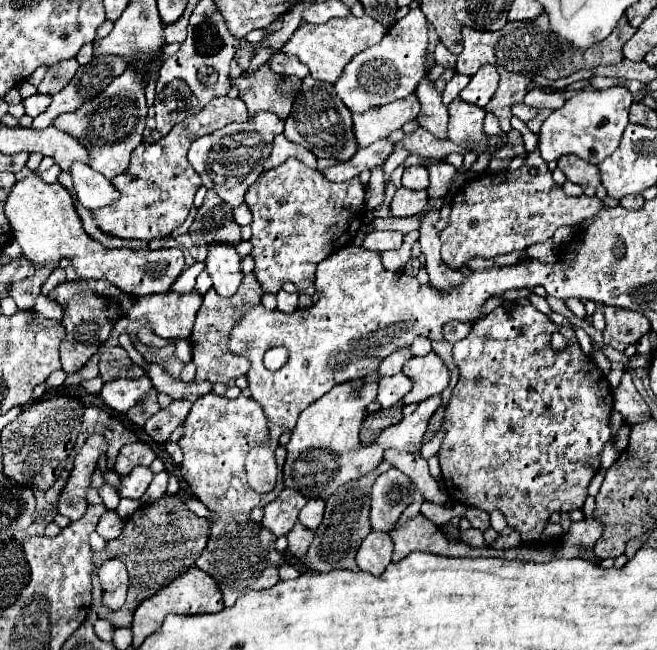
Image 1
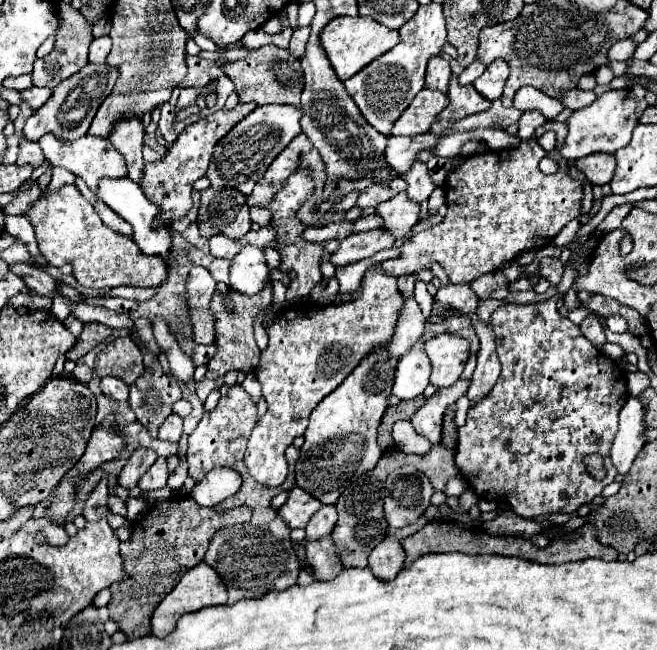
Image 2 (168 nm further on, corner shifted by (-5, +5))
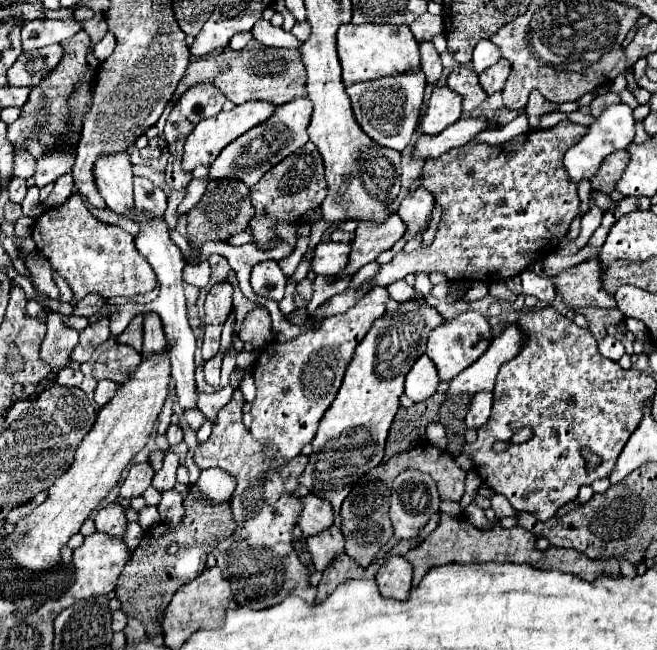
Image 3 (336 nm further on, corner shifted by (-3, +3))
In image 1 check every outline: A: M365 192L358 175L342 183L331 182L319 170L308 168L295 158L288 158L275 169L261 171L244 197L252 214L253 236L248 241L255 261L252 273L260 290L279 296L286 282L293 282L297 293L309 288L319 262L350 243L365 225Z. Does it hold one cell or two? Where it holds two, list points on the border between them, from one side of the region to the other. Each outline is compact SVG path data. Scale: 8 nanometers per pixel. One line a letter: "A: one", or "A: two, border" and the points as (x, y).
A: one

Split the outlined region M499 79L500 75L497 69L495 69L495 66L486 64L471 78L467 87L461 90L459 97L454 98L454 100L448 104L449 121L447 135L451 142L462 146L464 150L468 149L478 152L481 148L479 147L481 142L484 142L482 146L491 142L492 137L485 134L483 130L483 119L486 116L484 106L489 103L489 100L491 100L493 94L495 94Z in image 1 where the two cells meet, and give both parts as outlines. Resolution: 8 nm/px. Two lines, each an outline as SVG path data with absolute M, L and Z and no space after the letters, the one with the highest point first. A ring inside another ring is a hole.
M486 64L471 78L467 87L461 90L459 98L468 104L484 108L495 94L499 79L500 75L495 66Z
M454 98L448 104L449 121L447 128L448 139L458 146L462 146L464 150L478 151L481 147L479 144L486 145L491 142L492 137L485 134L483 130L483 119L486 110L468 104L461 98Z

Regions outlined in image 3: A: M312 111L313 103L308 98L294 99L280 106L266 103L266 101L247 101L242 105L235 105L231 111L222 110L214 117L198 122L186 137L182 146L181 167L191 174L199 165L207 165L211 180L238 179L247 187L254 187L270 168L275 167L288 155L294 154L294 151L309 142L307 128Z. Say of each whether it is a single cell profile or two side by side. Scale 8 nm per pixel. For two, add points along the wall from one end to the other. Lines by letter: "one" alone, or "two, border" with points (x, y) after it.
A: two, border (277, 106), (264, 121), (252, 126), (234, 138), (215, 157), (209, 166)

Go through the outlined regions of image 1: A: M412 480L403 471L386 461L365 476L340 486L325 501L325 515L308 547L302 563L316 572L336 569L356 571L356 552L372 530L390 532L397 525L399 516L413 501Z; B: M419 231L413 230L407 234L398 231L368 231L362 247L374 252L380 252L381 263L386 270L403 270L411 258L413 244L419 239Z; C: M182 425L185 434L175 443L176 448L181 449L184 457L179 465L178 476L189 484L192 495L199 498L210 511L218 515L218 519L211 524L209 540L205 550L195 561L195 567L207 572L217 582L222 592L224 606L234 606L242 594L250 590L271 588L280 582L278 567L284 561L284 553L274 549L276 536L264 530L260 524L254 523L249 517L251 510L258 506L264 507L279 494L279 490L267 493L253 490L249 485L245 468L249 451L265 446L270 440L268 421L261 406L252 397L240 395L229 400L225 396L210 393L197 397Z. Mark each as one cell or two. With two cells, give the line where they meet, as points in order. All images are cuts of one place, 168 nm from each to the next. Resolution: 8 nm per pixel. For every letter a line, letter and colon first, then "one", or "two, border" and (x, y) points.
A: two, border (392, 467), (383, 471), (371, 484), (369, 492), (369, 522), (372, 529)
B: two, border (404, 235), (399, 247), (386, 249), (380, 253)
C: one

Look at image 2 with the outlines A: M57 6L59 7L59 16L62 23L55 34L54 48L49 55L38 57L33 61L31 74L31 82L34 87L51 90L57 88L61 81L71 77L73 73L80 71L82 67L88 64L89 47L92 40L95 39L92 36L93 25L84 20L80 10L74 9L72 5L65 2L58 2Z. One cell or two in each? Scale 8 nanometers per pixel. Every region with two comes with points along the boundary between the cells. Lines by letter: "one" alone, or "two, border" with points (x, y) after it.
A: one

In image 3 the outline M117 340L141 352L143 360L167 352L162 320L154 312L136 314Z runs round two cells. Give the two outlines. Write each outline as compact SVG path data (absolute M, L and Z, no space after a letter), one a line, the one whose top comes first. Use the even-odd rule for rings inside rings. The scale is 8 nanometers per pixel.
M154 312L144 314L143 330L142 359L149 359L158 354L165 354L167 352L167 341L162 327L162 320L160 320L158 314Z
M136 314L132 320L130 320L129 325L127 325L124 332L118 337L117 343L126 344L131 348L134 348L138 352L143 351L143 321L144 314Z

